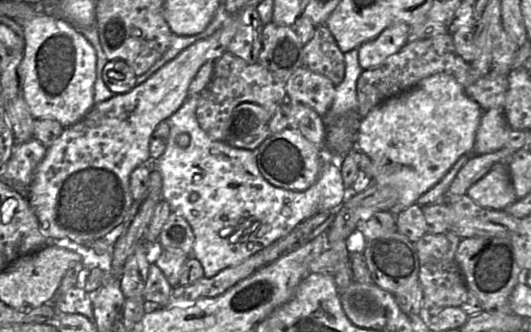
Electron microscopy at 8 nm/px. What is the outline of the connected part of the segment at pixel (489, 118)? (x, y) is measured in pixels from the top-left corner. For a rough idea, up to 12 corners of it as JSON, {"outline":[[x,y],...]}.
{"outline":[[502,109],[483,112],[473,155],[505,147],[511,128]]}

